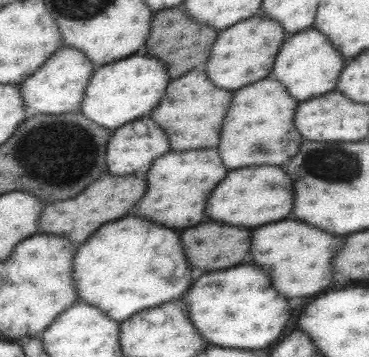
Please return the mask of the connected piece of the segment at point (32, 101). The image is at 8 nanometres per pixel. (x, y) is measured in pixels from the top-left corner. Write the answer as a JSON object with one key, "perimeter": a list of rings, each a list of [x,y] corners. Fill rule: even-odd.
{"perimeter":[[[61,47],[53,53],[50,59],[47,59],[41,68],[37,69],[31,76],[28,76],[22,83],[21,96],[25,102],[26,116],[36,114],[63,114],[79,108],[83,100],[85,86],[89,84],[89,79],[99,68],[99,65],[93,64],[77,48]]]}

